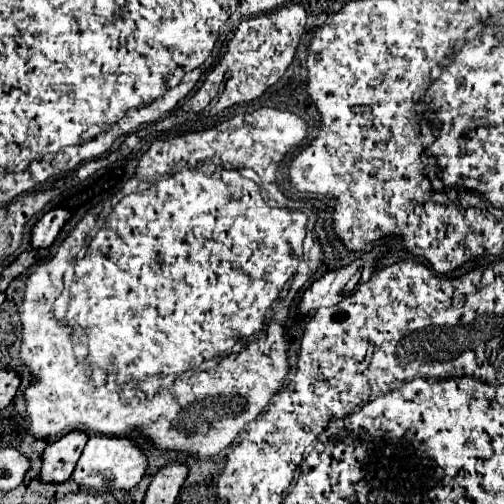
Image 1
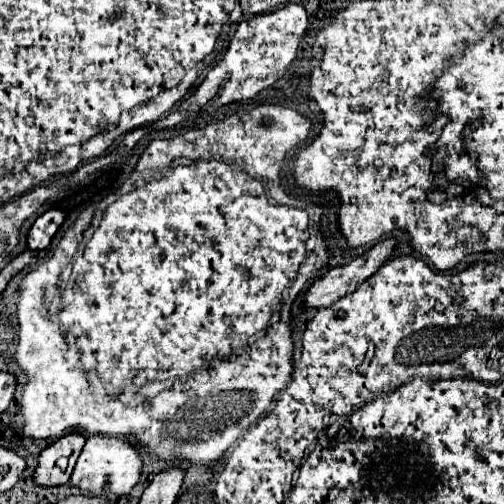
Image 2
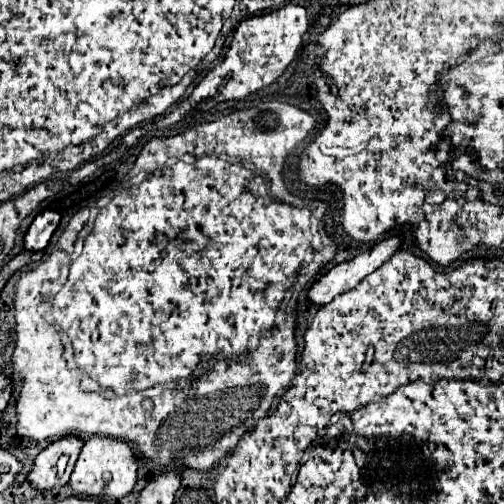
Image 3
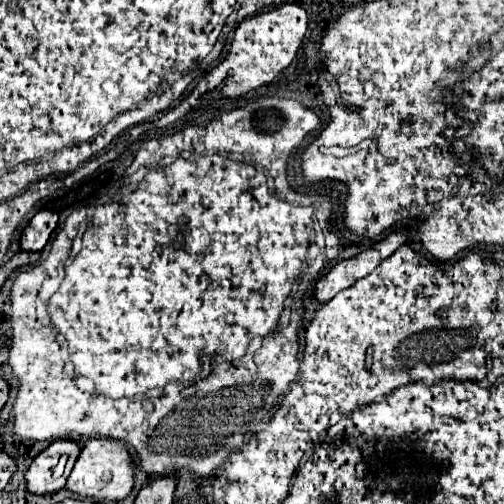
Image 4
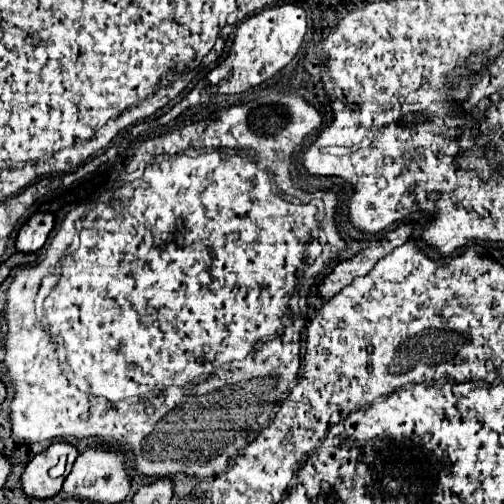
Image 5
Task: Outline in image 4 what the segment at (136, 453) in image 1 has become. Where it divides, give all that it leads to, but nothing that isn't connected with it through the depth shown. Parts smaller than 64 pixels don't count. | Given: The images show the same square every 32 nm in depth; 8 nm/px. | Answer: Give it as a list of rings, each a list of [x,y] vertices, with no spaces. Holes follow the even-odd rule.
[[[92,438],[80,452],[74,470],[66,482],[66,488],[80,496],[80,498],[92,498],[96,502],[108,500],[118,502],[130,494],[134,486],[134,462],[130,458],[128,448],[122,442],[108,440],[108,438]]]

